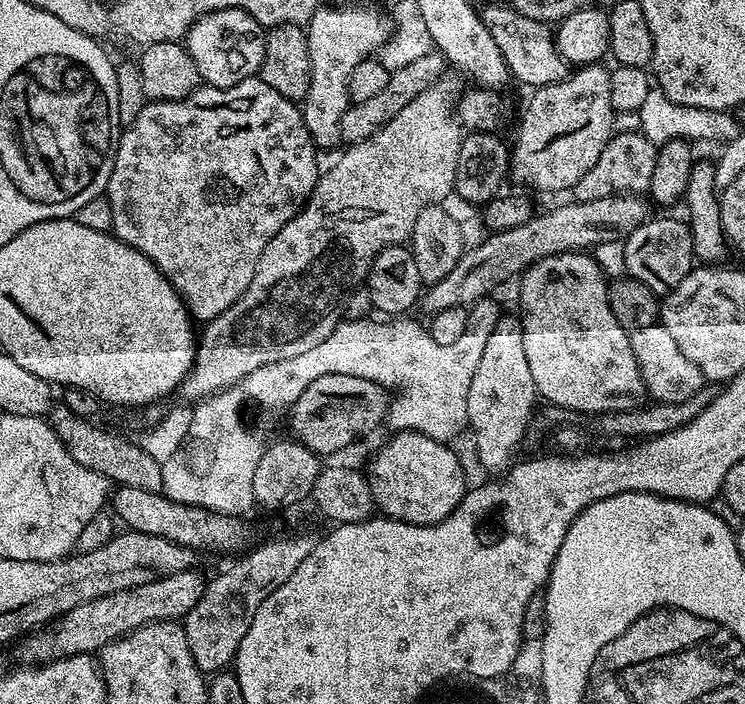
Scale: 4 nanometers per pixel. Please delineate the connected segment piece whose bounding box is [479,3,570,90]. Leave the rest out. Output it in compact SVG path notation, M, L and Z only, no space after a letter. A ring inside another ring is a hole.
M507 3L504 4L488 4L479 9L479 14L486 30L490 30L490 38L494 38L498 50L502 50L502 58L511 79L529 84L529 89L532 90L566 79L570 75L570 66L564 61L562 54L558 54L553 29L534 18L526 18L526 14L516 11Z

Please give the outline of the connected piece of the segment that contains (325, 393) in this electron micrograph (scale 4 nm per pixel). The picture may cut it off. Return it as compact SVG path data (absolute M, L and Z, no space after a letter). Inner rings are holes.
M326 374L318 382L310 382L306 390L297 398L290 409L288 424L292 427L291 435L305 444L309 450L321 458L327 458L331 452L340 452L347 444L352 444L363 432L372 432L381 423L385 423L388 414L390 396L380 385L366 378L354 378L350 374Z

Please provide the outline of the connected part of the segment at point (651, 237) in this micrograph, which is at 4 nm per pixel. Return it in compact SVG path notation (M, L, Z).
M649 218L643 224L639 224L623 243L625 273L633 280L650 286L650 290L654 293L673 292L678 282L682 282L682 278L686 278L693 270L692 235L683 219L655 220L655 218Z

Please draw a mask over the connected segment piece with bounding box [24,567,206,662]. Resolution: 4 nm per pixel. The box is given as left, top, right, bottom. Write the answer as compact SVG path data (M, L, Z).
M195 567L178 570L178 574L166 574L166 578L158 578L142 586L103 596L94 602L86 602L64 613L51 626L37 631L31 637L33 640L25 646L24 652L32 662L60 660L63 656L96 654L113 640L144 624L153 624L155 620L179 621L187 617L188 612L194 610L194 606L198 606L198 598L202 598L204 593L206 576L196 571Z

